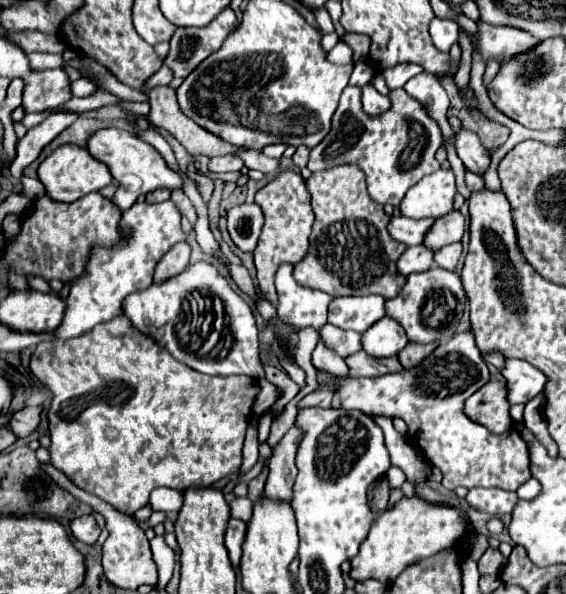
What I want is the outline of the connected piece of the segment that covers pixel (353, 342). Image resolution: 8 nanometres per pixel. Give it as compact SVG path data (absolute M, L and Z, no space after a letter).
M326 323L326 325L322 325L318 329L318 333L320 333L322 343L340 357L354 355L354 353L358 353L362 349L360 335L354 333L354 331L344 331L344 329L338 329L338 327Z

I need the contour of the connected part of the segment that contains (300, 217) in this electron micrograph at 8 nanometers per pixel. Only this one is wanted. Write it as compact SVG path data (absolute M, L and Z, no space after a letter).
M282 171L274 181L270 181L266 187L262 187L256 193L256 203L262 207L266 223L262 227L262 235L258 239L258 247L254 249L254 261L258 269L258 287L262 297L266 297L270 303L276 303L276 289L274 289L274 273L280 267L280 263L298 263L308 249L308 235L314 221L312 205L310 205L310 193L306 189L306 183L300 175L292 171Z

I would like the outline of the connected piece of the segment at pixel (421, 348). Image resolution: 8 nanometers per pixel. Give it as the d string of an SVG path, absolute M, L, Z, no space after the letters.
M408 343L406 349L402 349L398 353L398 359L400 359L402 367L408 371L408 369L418 367L426 359L426 355L430 355L436 347L438 347L438 343L430 343L430 345L414 345L414 343Z

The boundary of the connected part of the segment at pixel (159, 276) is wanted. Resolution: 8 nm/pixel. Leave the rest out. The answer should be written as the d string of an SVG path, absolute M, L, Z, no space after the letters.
M178 243L174 245L156 265L154 271L154 283L164 283L176 275L180 275L188 267L190 259L190 247L188 243Z

